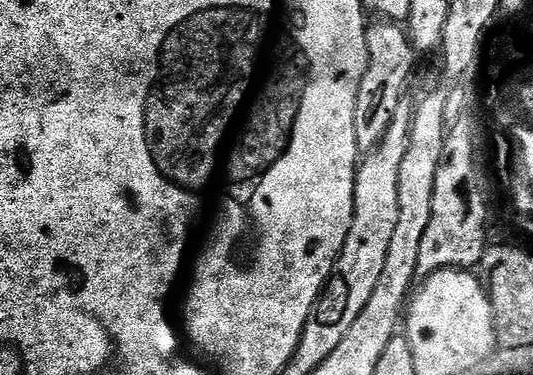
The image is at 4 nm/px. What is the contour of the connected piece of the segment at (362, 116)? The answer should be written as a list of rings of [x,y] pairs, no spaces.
[[[375,19],[367,26],[367,46],[369,47],[369,67],[357,95],[357,143],[360,150],[370,151],[381,143],[385,131],[393,123],[397,107],[404,104],[403,92],[407,89],[407,80],[415,69],[417,50],[411,44],[406,28],[398,21]]]

